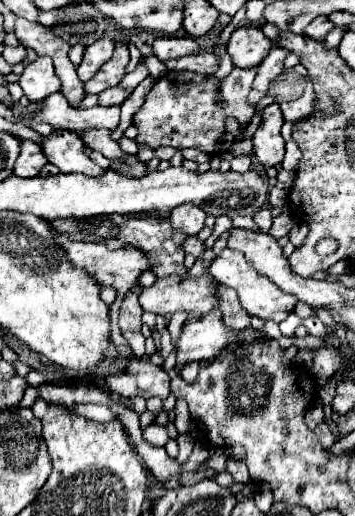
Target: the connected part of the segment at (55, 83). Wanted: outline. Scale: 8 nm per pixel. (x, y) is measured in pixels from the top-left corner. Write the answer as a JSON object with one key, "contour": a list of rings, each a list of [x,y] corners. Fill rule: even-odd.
{"contour":[[[39,56],[31,64],[25,66],[19,84],[23,88],[23,94],[31,102],[41,102],[49,94],[61,90],[61,80],[55,76],[53,62],[47,56]]]}

